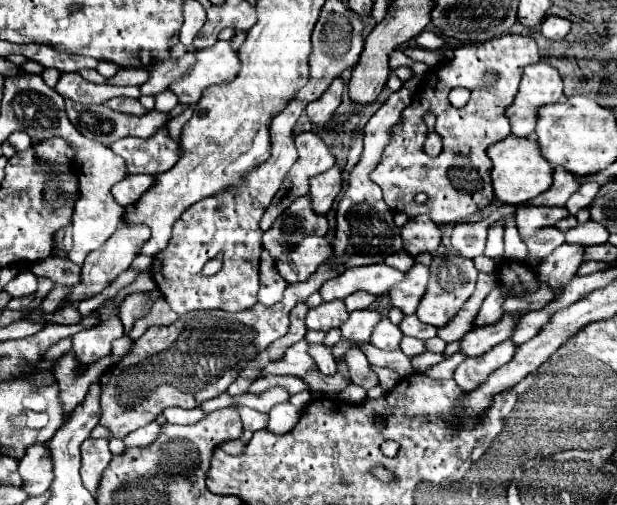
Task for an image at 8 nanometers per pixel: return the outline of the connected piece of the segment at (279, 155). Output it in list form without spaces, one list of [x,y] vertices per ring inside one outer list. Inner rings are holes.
[[[287,105],[271,123],[271,157],[243,175],[239,185],[227,187],[217,195],[211,195],[189,207],[177,219],[169,245],[153,257],[149,273],[151,277],[155,275],[153,279],[159,291],[177,315],[199,309],[245,311],[257,303],[263,235],[259,221],[279,191],[285,173],[297,159],[291,133],[301,111],[297,113],[291,107],[293,105]],[[219,253],[223,253],[223,269],[213,277],[203,277],[201,267]]]

